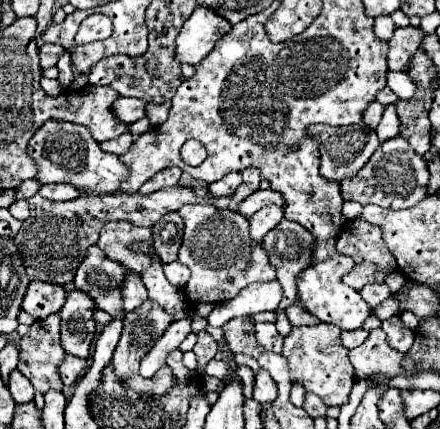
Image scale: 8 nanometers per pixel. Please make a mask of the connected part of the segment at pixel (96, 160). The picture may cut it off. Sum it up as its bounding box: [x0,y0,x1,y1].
[28,119,128,195]

